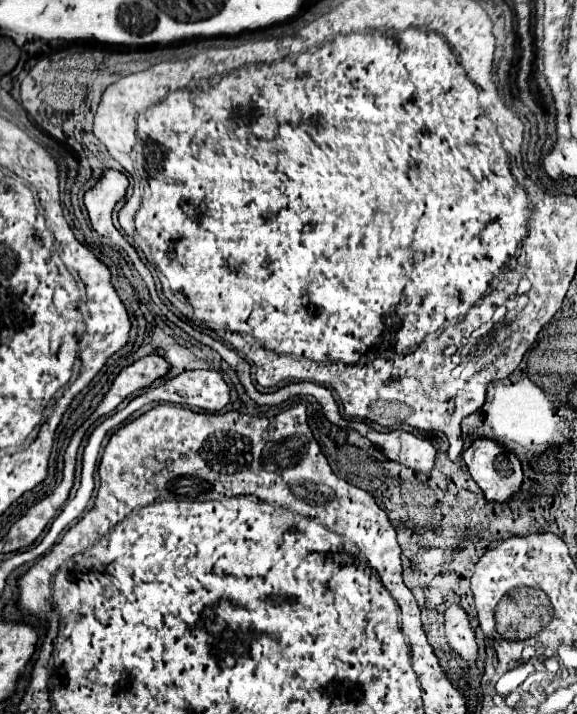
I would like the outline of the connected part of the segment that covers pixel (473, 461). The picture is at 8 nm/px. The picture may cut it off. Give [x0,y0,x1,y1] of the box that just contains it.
[463,438,523,504]

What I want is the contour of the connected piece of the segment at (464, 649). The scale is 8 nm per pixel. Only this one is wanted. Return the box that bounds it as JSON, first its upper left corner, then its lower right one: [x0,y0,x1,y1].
[445,604,477,666]

